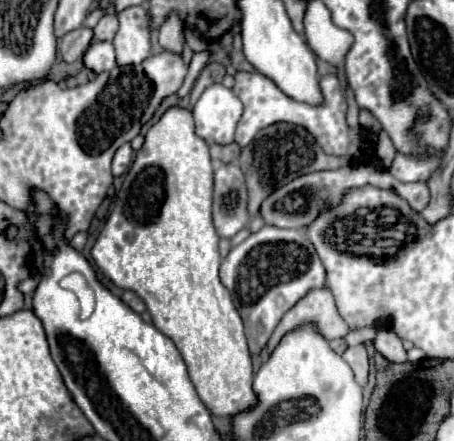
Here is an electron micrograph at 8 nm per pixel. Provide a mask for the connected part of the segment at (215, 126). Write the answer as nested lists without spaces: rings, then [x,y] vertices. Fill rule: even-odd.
[[[212,84],[198,98],[198,102],[192,108],[192,114],[194,114],[194,122],[196,122],[196,134],[202,140],[206,140],[208,144],[232,144],[236,124],[242,116],[242,102],[230,88],[226,88],[222,84]]]

